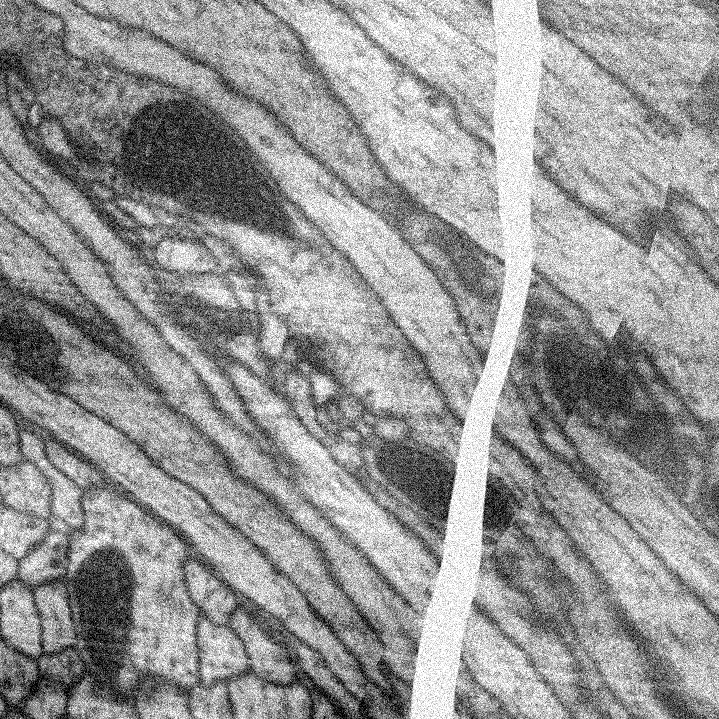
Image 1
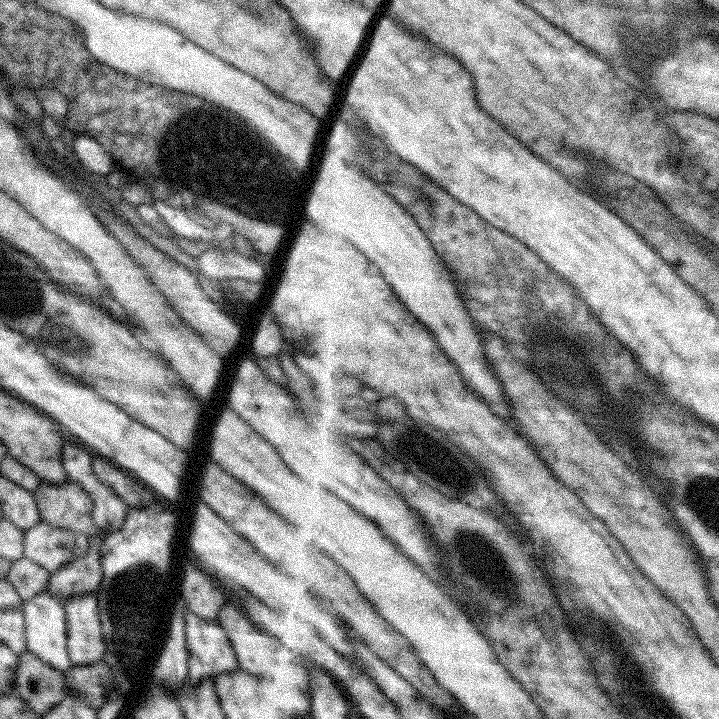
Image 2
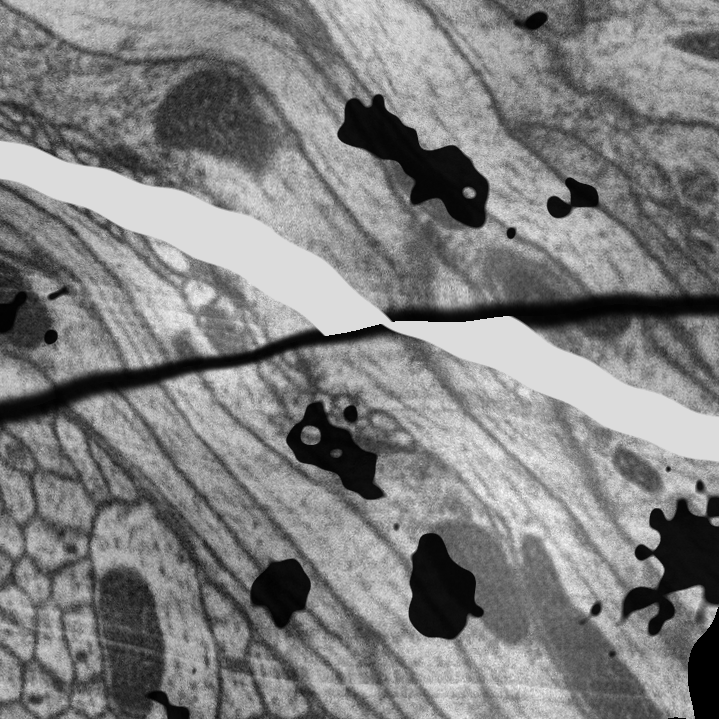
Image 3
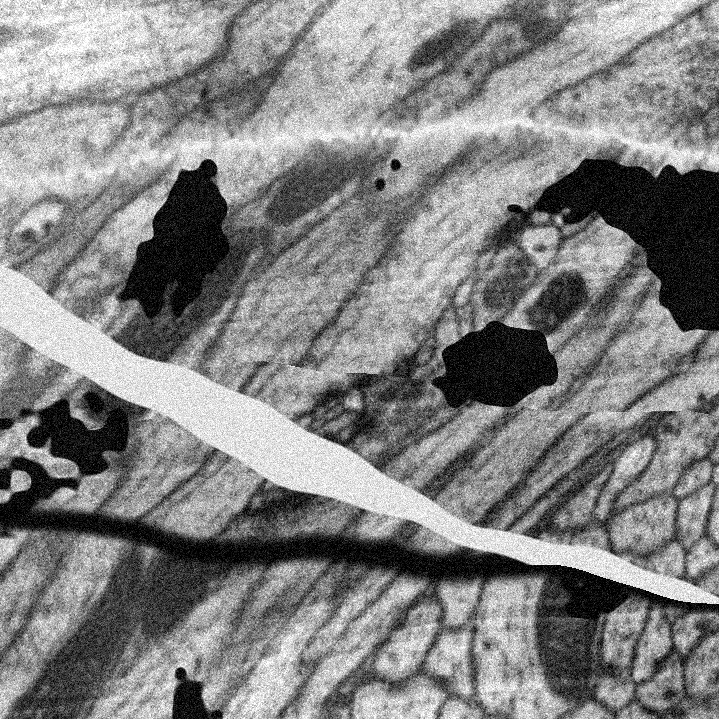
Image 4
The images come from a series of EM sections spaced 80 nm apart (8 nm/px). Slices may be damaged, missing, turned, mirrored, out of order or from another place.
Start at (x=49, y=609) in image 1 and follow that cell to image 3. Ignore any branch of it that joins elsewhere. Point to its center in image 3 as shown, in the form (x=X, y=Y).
(x=82, y=636)

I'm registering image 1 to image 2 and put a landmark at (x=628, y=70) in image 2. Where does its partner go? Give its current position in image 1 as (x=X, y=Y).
(x=652, y=97)

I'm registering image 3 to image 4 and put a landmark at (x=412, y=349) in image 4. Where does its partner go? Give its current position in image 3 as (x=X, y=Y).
(x=299, y=356)

